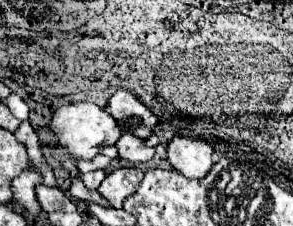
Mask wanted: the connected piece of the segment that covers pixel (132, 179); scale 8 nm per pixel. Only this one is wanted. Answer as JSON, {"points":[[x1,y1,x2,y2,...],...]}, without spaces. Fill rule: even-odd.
{"points":[[136,168,114,170,104,178,98,192,110,202,112,208,122,208,122,202,134,194,142,176,144,176,144,172,136,170]]}

